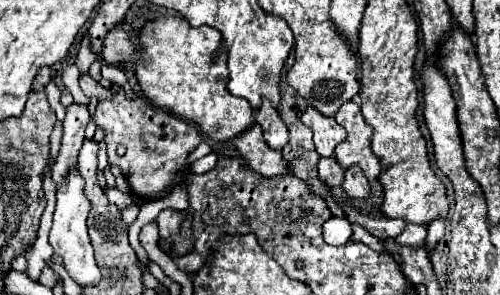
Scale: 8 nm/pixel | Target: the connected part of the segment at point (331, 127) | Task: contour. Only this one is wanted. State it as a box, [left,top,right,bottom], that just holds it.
[302,106,346,156]

